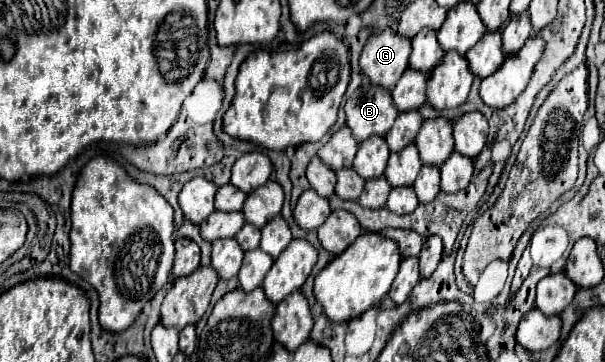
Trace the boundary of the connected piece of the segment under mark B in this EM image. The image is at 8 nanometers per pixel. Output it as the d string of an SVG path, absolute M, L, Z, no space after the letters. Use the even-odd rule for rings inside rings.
M367 79L363 81L363 85L347 99L345 103L345 113L347 113L347 125L355 137L357 143L363 143L367 137L371 135L387 135L387 131L393 127L399 111L395 109L395 105L391 105L391 93L383 91L377 85L371 85Z

